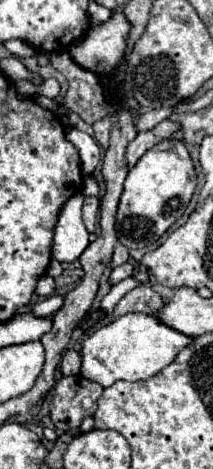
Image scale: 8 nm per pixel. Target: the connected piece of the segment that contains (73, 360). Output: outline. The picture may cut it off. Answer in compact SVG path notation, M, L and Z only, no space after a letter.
M73 349L65 351L59 367L61 367L63 375L77 375L79 369L81 369L81 355L77 351L73 351Z

